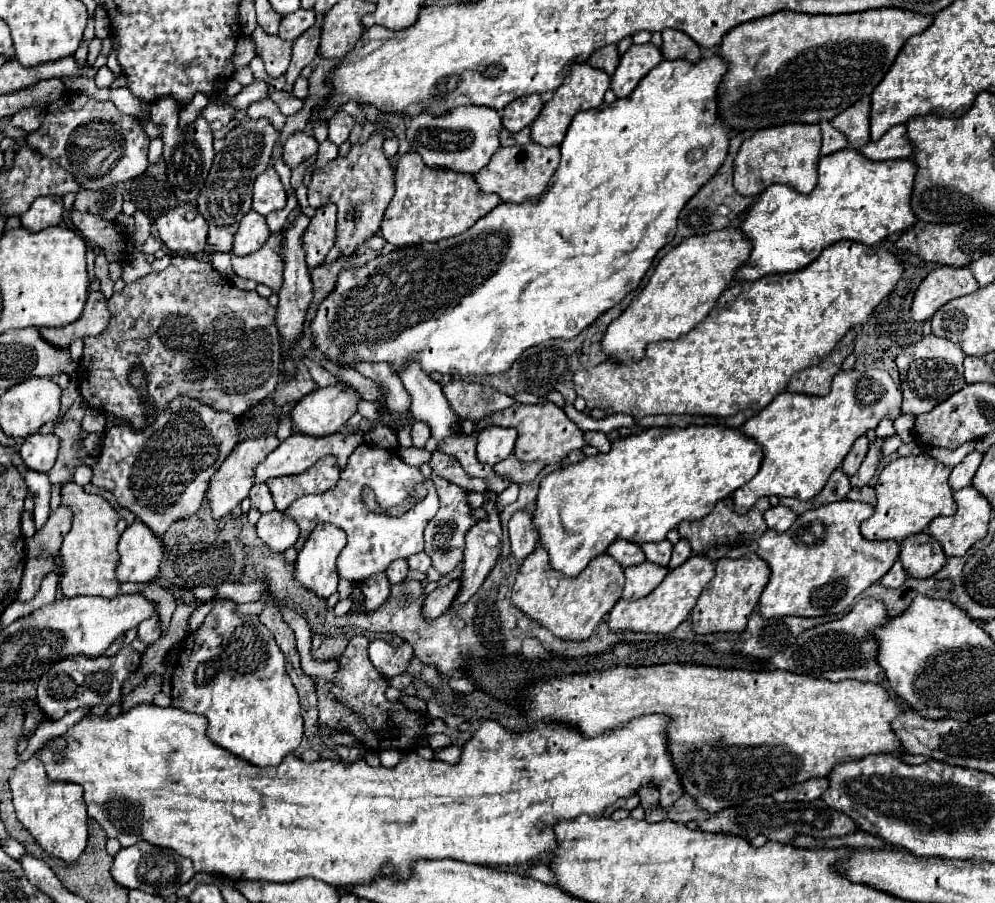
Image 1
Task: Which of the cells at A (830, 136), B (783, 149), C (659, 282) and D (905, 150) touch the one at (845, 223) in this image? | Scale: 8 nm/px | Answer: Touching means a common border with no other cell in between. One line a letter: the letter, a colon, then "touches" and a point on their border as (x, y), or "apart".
A: touches (834, 151)
B: touches (793, 186)
C: touches (749, 254)
D: touches (881, 160)

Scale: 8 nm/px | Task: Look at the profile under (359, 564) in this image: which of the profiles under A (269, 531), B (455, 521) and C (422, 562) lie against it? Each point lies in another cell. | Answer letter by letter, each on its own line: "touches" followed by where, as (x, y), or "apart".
A: touches (294, 520)
B: touches (434, 515)
C: touches (414, 553)

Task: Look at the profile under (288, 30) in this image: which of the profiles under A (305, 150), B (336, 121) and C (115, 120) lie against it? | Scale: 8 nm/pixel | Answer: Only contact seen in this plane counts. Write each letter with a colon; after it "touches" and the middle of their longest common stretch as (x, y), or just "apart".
A: apart
B: apart
C: apart

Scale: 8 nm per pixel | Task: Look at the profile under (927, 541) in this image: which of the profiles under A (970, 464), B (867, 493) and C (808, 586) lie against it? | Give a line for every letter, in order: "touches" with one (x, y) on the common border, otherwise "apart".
A: apart
B: apart
C: touches (899, 550)

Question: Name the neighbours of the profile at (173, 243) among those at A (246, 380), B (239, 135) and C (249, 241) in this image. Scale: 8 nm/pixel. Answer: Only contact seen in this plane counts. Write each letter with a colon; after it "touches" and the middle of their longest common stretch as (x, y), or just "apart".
A: touches (183, 254)
B: touches (205, 221)
C: apart

